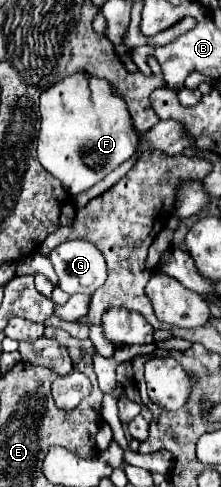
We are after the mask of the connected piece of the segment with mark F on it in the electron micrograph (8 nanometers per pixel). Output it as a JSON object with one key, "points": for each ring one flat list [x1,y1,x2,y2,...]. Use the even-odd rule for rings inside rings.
{"points":[[74,74,50,86,39,98,40,129,38,132,38,160,54,178,58,178,70,196,88,190,106,174,128,160,136,148,132,120,112,86,96,76]]}

